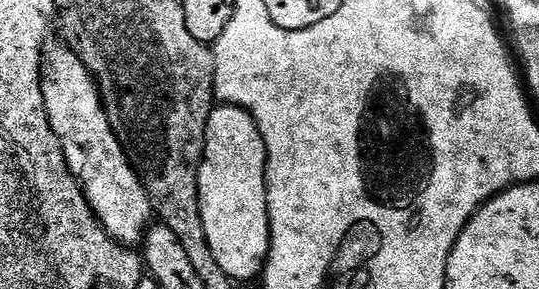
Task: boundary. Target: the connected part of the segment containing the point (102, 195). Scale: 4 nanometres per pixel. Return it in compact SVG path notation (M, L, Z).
M50 45L43 55L41 91L45 97L45 111L49 117L49 123L59 140L61 151L65 153L65 162L81 186L94 216L100 220L101 227L116 242L130 248L136 247L154 221L153 205L145 186L141 183L140 176L130 164L125 150L119 144L119 140L111 128L105 106L101 103L101 93L97 90L97 81L91 76L91 72L83 64L83 60L79 60L79 56L75 56L75 52L69 46Z

